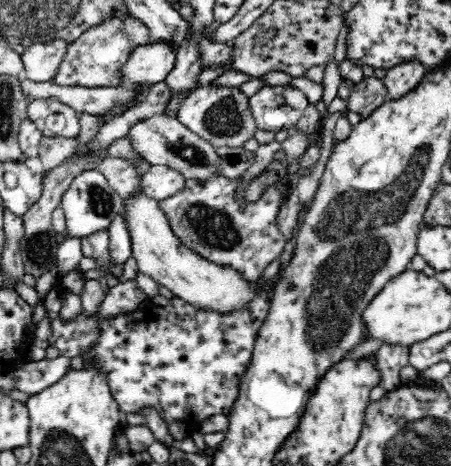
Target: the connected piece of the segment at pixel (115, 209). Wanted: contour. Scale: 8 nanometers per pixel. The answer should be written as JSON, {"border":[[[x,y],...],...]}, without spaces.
{"border":[[[97,168],[80,172],[69,186],[69,189],[63,194],[60,206],[63,209],[66,218],[66,232],[69,237],[89,236],[97,230],[108,228],[117,214],[123,210],[124,200],[108,184],[104,174],[101,174]]]}

